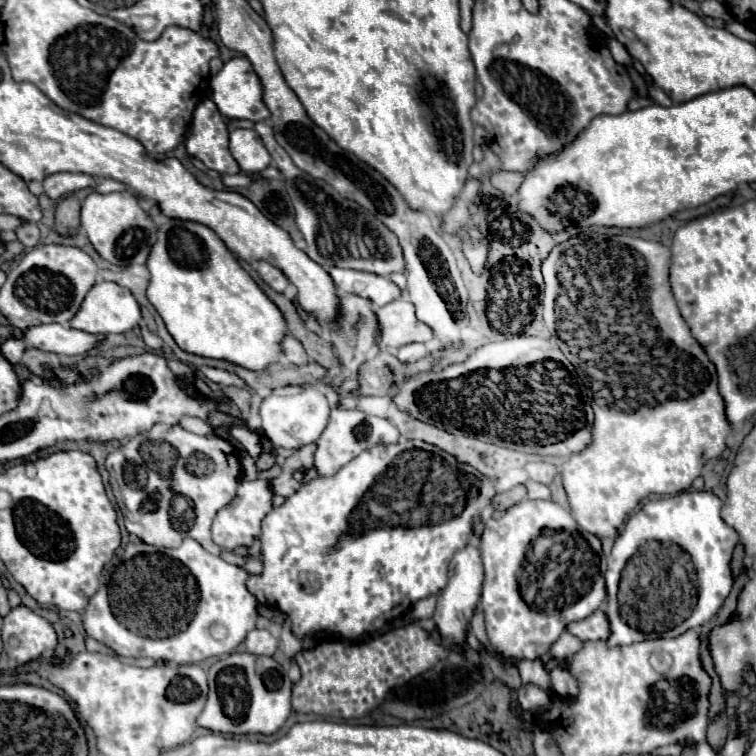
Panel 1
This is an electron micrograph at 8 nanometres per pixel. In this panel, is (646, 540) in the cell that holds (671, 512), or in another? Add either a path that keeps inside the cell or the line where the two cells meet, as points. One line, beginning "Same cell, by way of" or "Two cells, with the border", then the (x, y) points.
Same cell, by way of (662, 527)

